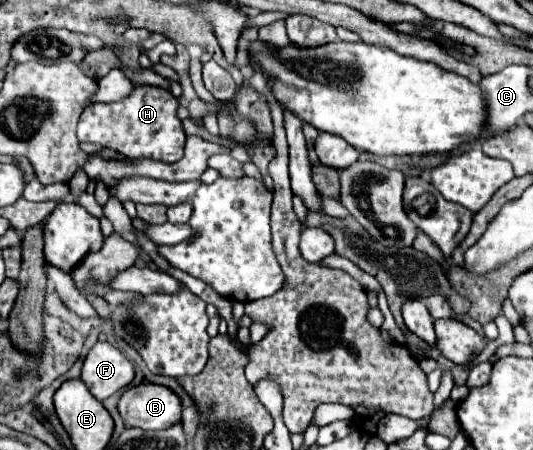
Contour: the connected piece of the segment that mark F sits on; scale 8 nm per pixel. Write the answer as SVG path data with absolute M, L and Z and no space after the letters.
M97 342L83 362L83 382L95 394L105 400L117 390L131 384L135 376L133 364L109 342Z

